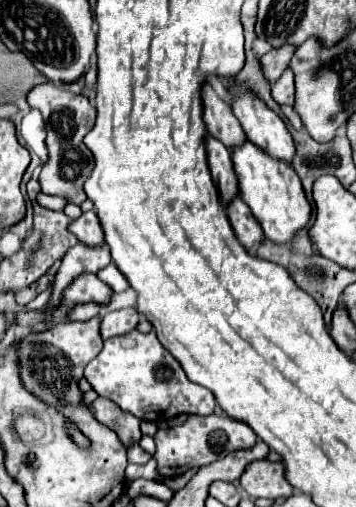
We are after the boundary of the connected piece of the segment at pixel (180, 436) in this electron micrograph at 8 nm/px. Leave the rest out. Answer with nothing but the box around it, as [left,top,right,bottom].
[155,416,255,478]

